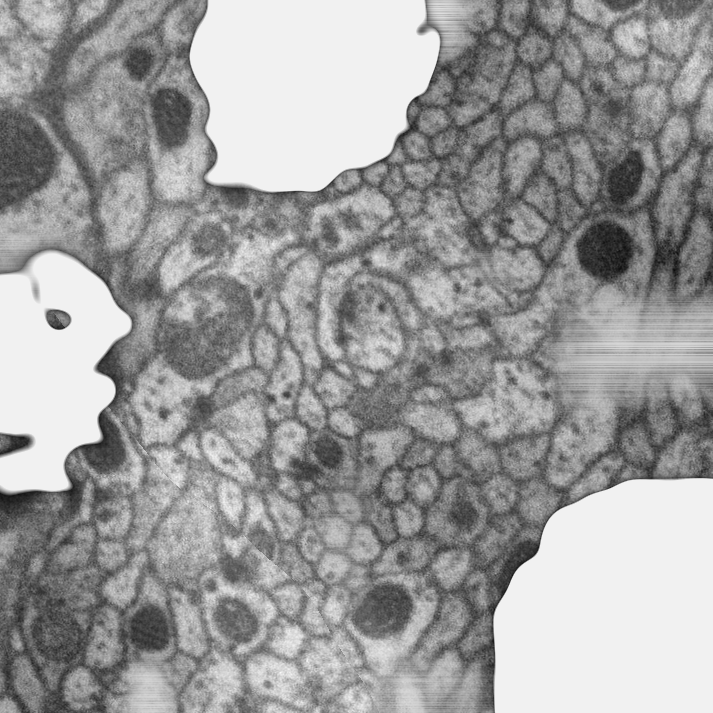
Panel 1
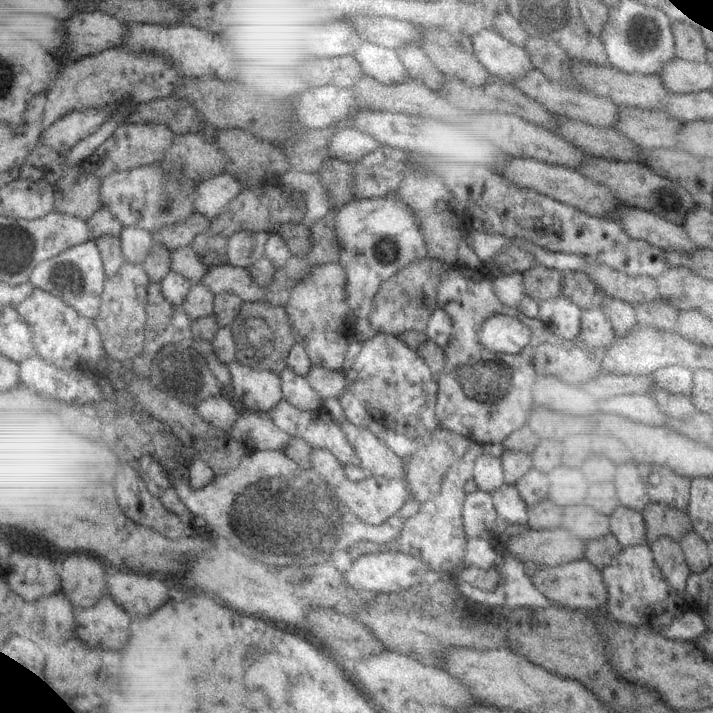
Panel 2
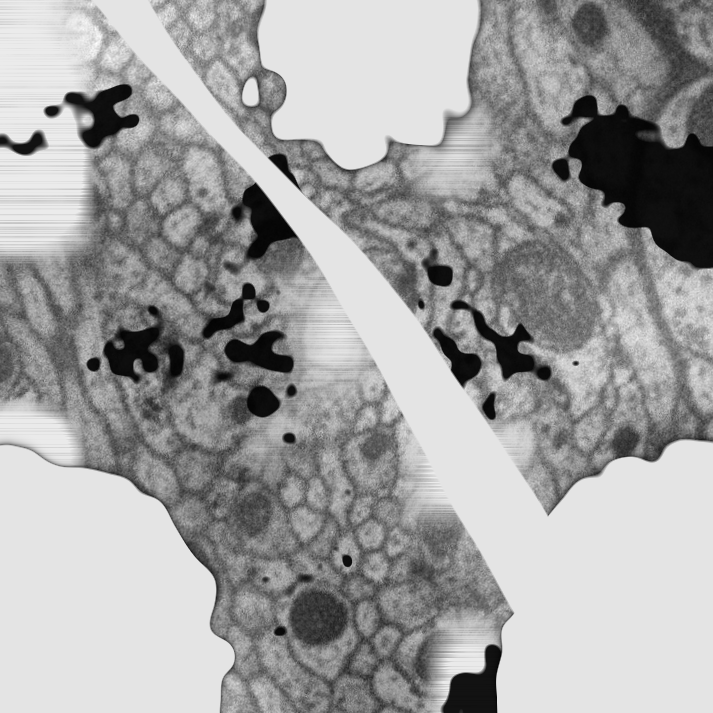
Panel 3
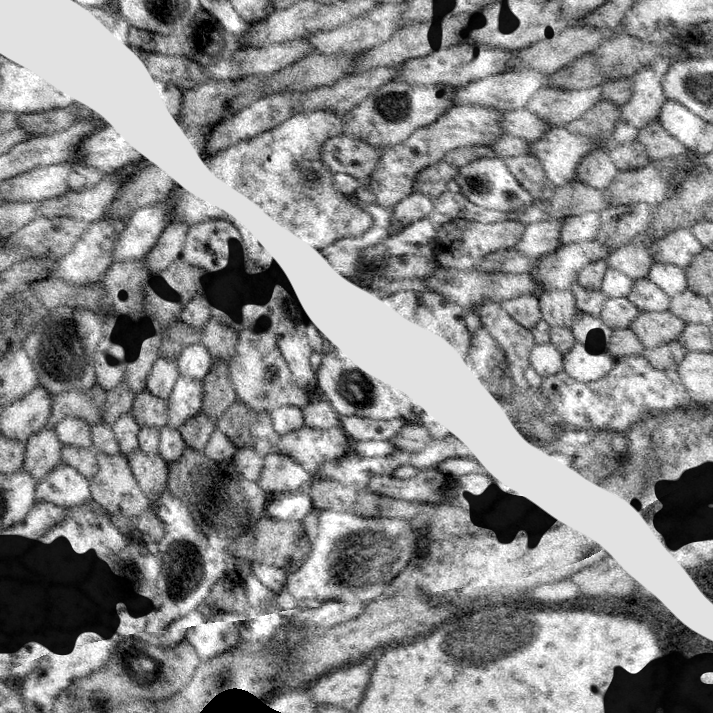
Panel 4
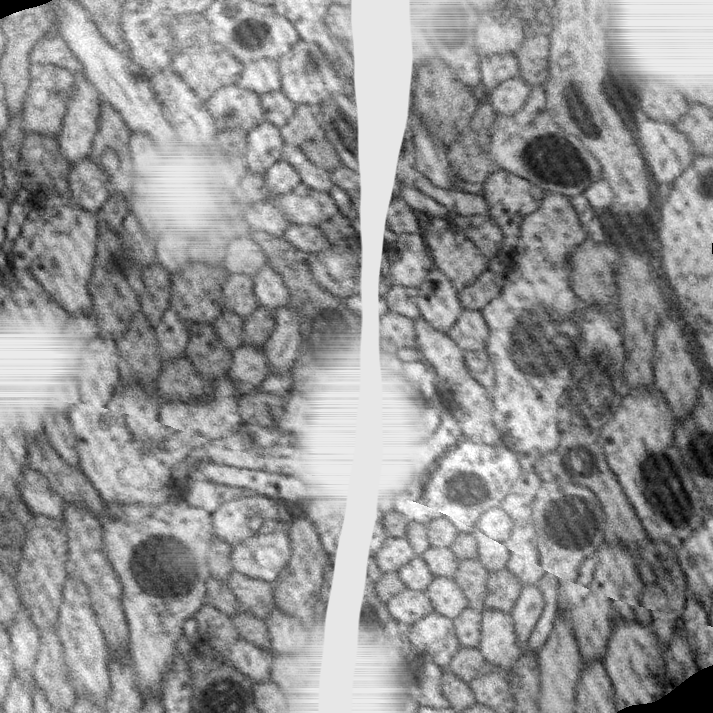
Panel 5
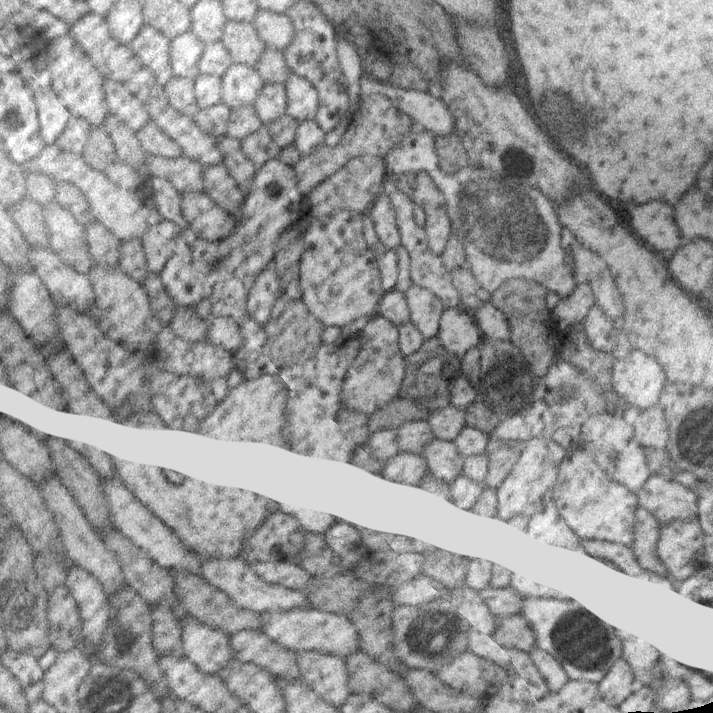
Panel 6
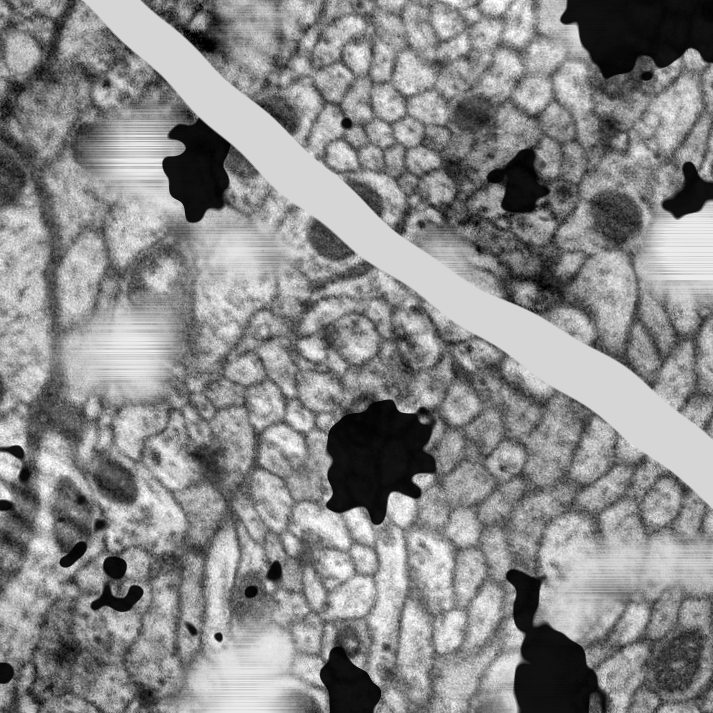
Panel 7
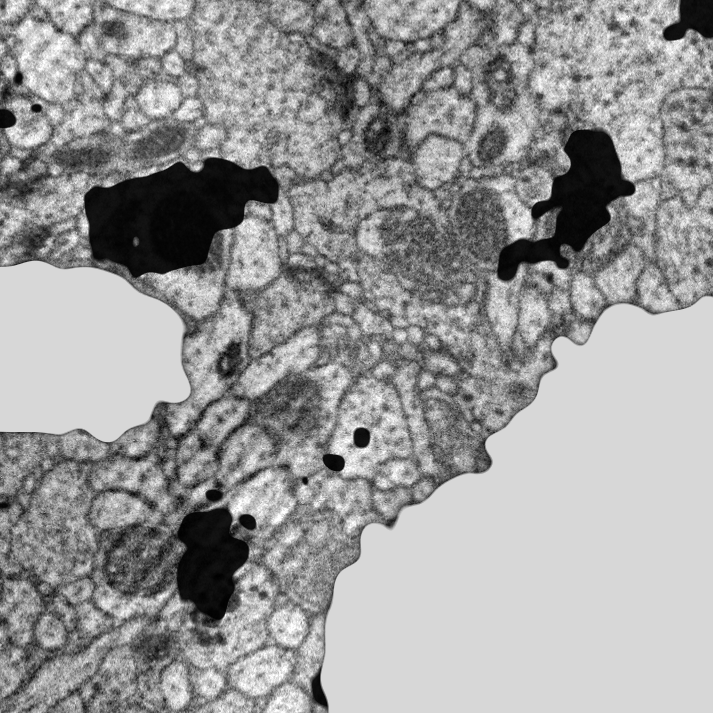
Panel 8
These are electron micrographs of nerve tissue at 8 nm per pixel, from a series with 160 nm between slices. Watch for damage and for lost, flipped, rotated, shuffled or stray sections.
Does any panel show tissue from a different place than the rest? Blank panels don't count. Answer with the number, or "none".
8

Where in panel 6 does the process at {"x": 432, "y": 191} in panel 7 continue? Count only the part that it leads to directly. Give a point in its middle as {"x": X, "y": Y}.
{"x": 275, "y": 207}

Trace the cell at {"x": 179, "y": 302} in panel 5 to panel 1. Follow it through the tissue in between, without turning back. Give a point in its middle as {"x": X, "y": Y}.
{"x": 458, "y": 517}

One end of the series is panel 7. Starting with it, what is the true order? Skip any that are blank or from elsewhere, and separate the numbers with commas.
7, 5, 1, 3, 2, 6, 4

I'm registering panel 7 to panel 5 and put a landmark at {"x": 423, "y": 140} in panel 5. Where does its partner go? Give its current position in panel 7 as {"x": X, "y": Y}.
{"x": 218, "y": 554}

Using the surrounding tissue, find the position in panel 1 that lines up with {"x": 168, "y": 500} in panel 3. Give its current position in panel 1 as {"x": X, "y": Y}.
{"x": 542, "y": 507}

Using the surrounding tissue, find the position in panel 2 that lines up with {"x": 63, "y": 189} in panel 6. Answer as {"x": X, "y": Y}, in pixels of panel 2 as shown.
{"x": 705, "y": 332}

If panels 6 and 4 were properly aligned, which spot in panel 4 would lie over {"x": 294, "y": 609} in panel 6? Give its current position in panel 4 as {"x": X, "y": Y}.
{"x": 146, "y": 222}

